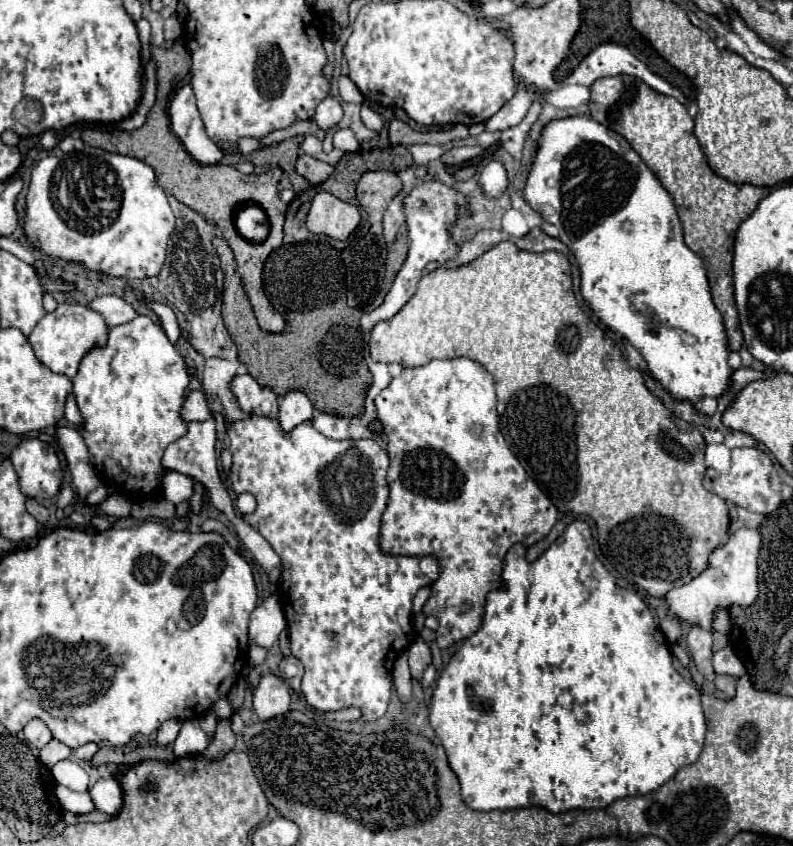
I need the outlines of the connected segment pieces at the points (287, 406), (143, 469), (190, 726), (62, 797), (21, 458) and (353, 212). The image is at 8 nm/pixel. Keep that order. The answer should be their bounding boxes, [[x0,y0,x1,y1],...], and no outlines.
[[277,390,313,430],[73,316,189,500],[173,720,209,758],[57,786,95,814],[9,438,63,500],[309,192,361,240]]

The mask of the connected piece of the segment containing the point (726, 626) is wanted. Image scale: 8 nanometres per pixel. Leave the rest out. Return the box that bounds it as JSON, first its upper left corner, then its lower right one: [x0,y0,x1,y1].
[713,609,731,636]

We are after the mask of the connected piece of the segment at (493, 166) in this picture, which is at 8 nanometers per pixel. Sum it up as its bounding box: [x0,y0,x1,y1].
[479,160,507,198]

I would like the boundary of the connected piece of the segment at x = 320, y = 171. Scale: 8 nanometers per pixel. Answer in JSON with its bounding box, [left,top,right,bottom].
[295,154,331,186]

